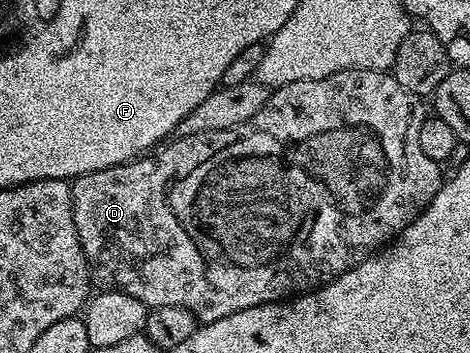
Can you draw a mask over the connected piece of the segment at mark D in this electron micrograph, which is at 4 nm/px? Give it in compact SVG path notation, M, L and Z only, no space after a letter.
M362 68L339 70L327 78L291 82L282 88L272 89L263 110L259 110L251 122L243 122L243 126L207 134L177 136L160 150L142 155L128 164L116 164L76 177L71 184L75 230L79 234L83 254L89 259L92 279L96 283L98 280L106 289L139 298L148 309L183 306L183 310L191 310L191 314L201 324L210 324L219 318L239 314L239 310L251 310L251 306L284 302L330 284L347 270L359 266L374 252L380 252L429 205L431 198L435 198L441 189L442 165L427 158L427 154L423 154L419 147L419 126L427 115L427 108L421 104L424 104L422 97L403 90L392 71Z

